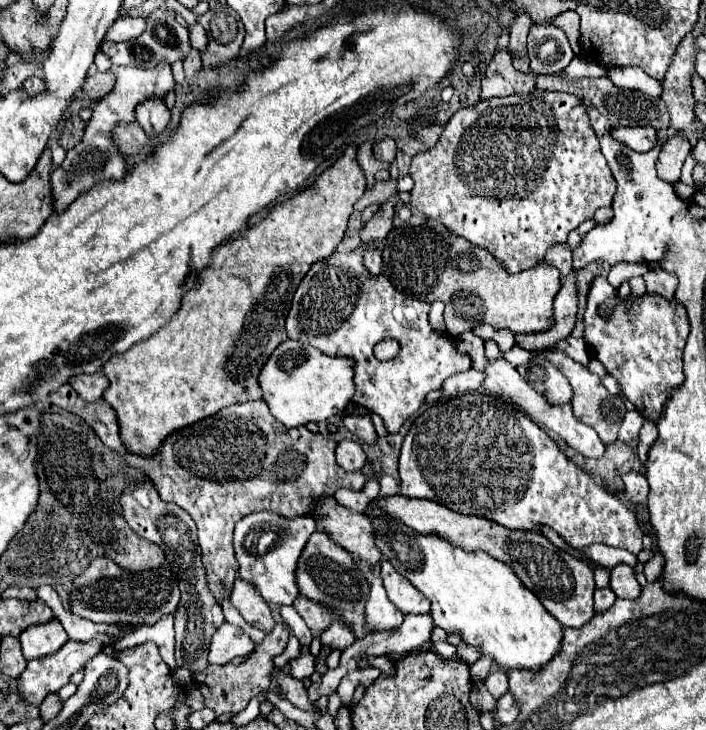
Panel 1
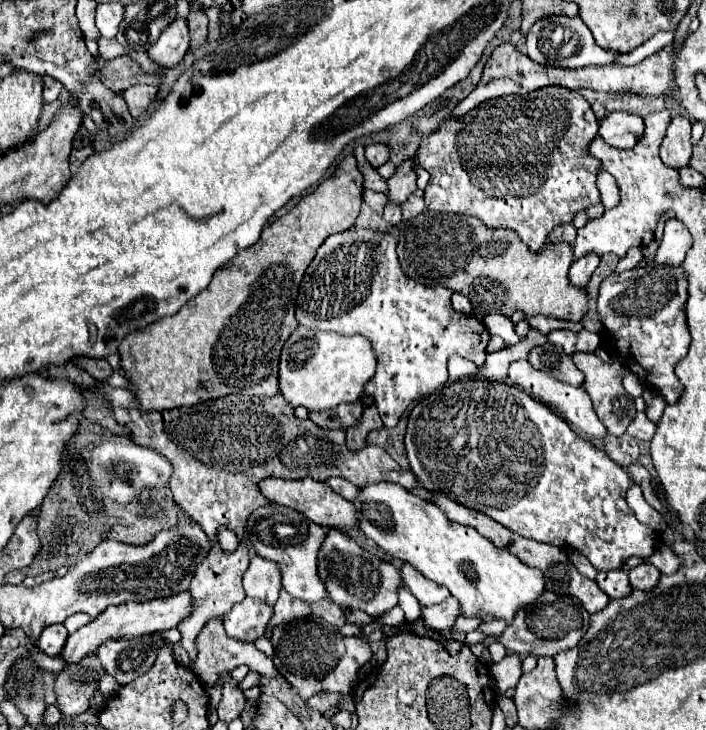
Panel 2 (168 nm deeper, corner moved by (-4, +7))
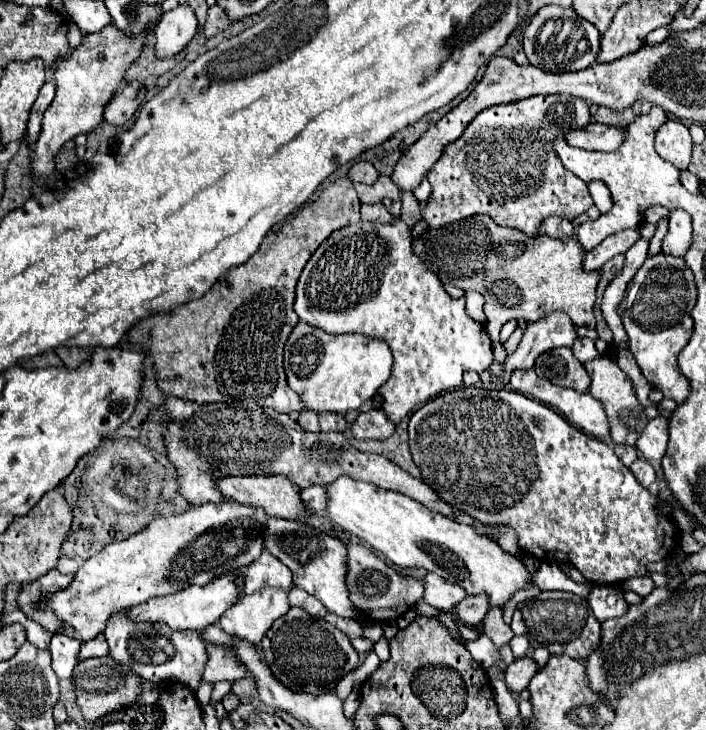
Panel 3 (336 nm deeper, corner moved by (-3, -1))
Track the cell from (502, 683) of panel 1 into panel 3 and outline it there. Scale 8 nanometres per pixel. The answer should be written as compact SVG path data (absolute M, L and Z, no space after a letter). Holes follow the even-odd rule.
M523 656L519 660L515 660L513 664L507 666L505 670L505 684L511 692L521 692L527 688L531 676L539 670L539 666L533 662L533 658Z

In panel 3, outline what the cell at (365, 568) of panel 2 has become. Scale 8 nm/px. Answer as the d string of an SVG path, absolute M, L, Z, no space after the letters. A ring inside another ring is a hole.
M347 544L347 552L349 552L349 568L347 568L345 584L347 584L349 600L353 602L353 606L357 610L363 610L373 620L381 620L381 622L383 620L395 620L395 618L403 616L405 610L413 608L413 604L417 604L417 600L423 596L423 584L421 582L397 574L391 566L387 566L383 560L379 560L365 546Z

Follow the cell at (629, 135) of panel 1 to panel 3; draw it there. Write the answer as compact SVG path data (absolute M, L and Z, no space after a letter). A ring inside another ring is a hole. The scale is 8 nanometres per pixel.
M591 122L585 128L577 128L565 136L567 144L583 148L583 150L599 150L599 152L613 152L625 140L625 128L621 126L607 126L599 122Z

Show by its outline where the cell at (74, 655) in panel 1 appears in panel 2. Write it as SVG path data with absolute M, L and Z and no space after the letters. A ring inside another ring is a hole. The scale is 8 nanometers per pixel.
M188 590L178 592L176 596L154 598L154 600L144 600L144 602L132 600L132 602L118 604L118 606L110 606L98 618L94 618L92 622L88 622L86 626L82 626L80 630L76 630L74 634L68 636L62 656L70 664L70 662L78 662L82 656L86 656L90 652L96 652L98 646L102 644L102 640L122 638L122 636L142 636L146 632L176 628L184 618L188 618L192 614L192 610L194 610L194 598Z

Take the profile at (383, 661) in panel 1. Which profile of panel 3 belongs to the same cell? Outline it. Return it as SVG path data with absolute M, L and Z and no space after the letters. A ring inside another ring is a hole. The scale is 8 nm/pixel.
M291 608L285 616L273 622L273 626L263 636L261 650L273 676L281 684L293 692L309 692L311 696L329 692L331 686L335 686L345 674L357 668L359 660L357 650L341 630L321 618L311 618L301 608Z

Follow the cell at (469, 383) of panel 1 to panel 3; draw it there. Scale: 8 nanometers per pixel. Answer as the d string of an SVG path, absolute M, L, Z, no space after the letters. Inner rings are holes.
M563 312L549 314L547 318L541 318L533 324L529 324L525 328L523 340L517 346L515 354L507 356L503 362L495 360L489 366L489 374L493 376L493 384L505 386L509 382L509 376L513 370L533 368L539 354L543 354L551 348L571 346L575 338L577 338L575 326L569 320L569 316Z

